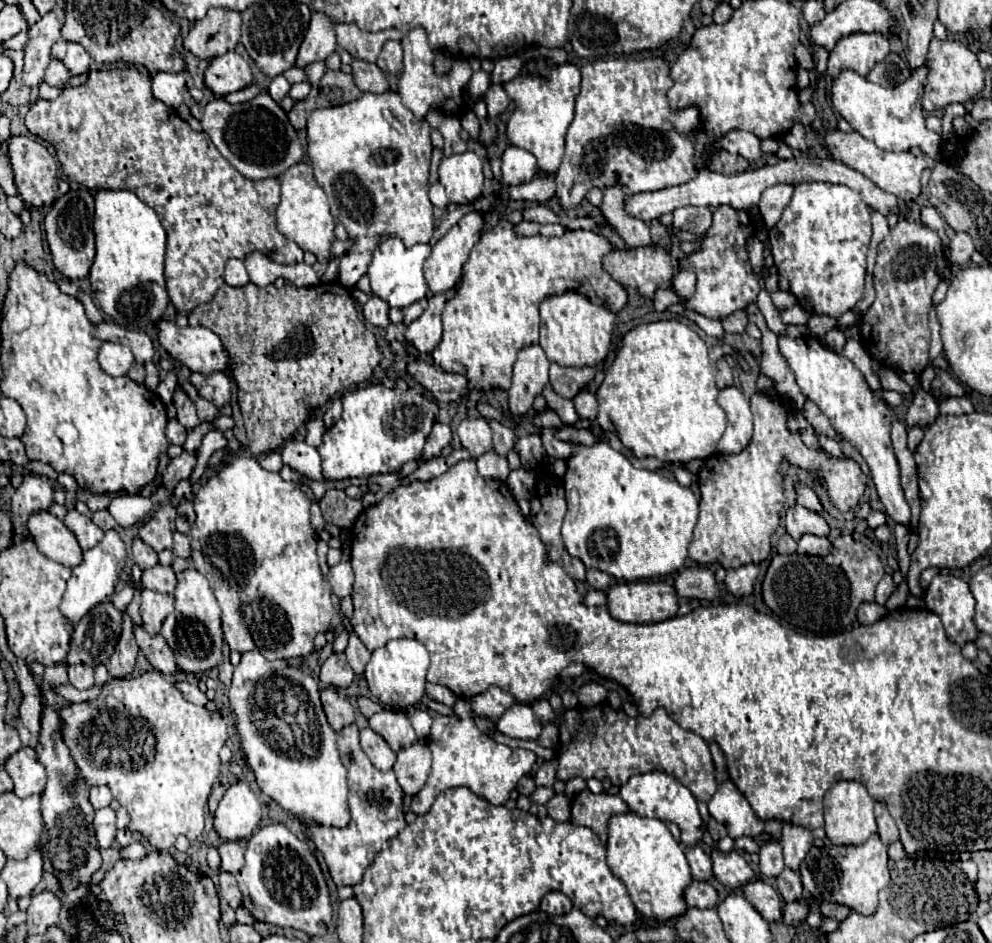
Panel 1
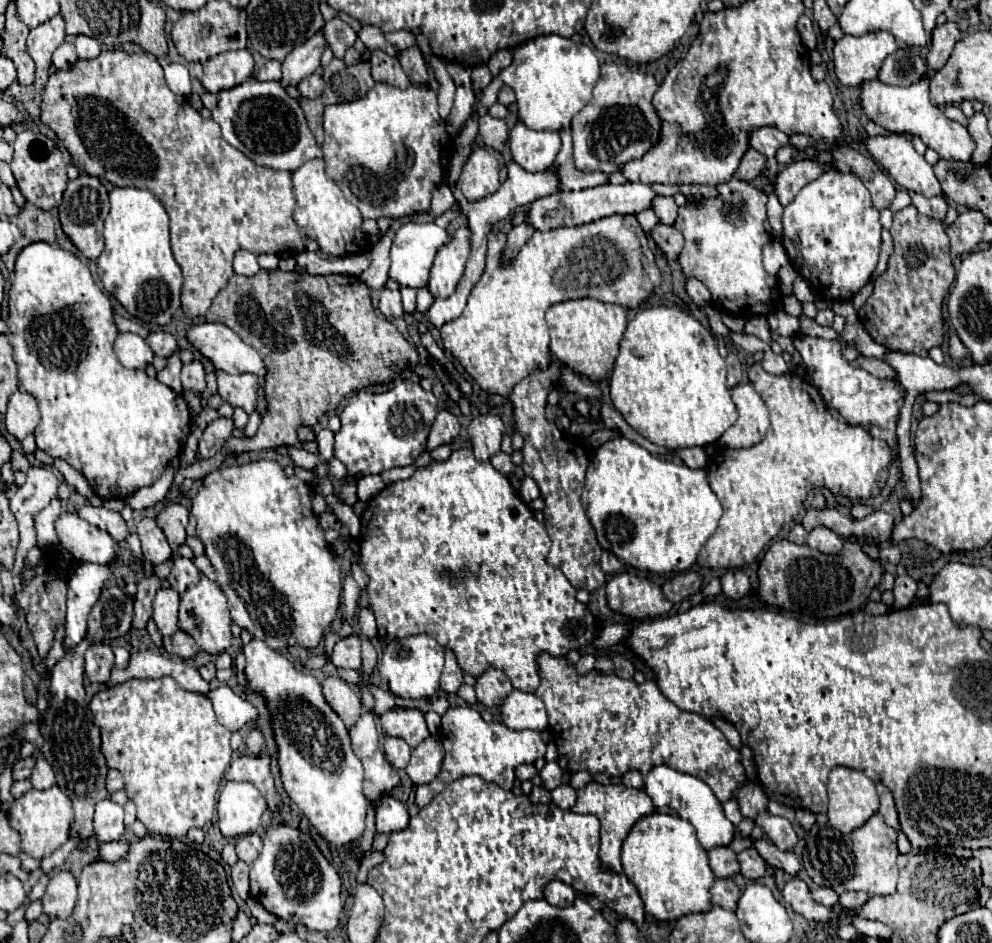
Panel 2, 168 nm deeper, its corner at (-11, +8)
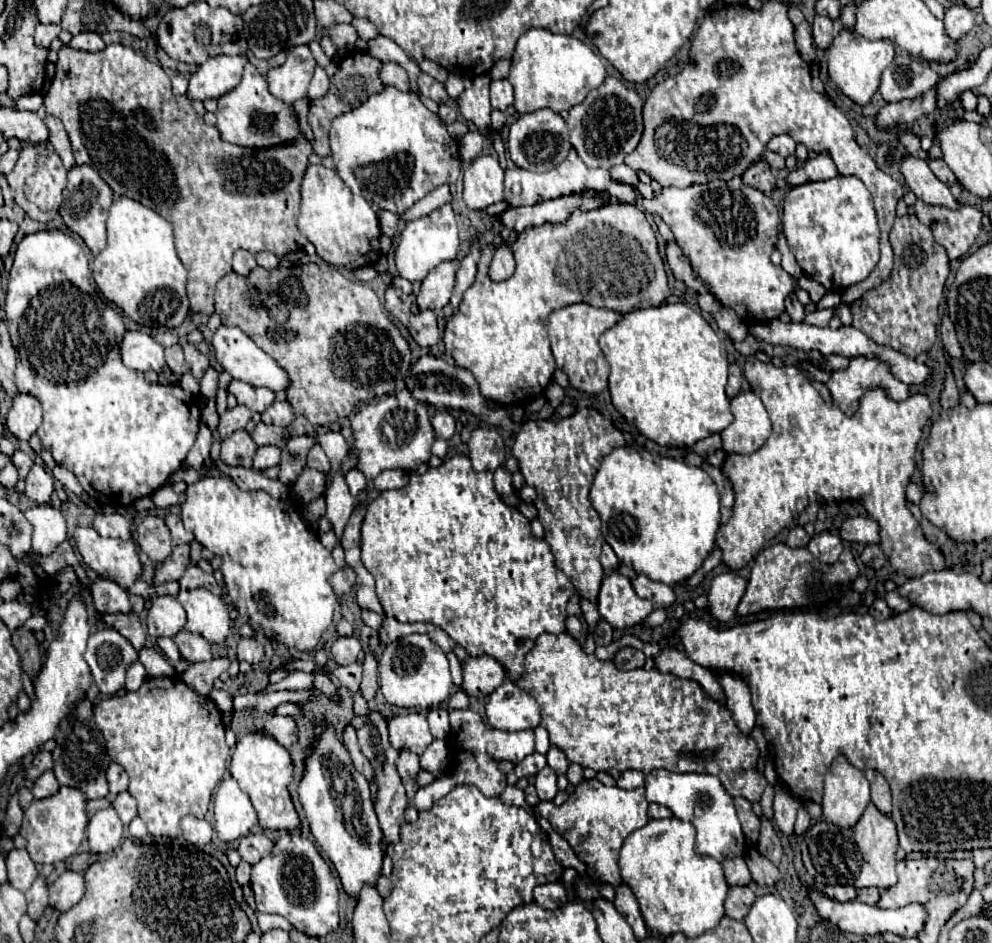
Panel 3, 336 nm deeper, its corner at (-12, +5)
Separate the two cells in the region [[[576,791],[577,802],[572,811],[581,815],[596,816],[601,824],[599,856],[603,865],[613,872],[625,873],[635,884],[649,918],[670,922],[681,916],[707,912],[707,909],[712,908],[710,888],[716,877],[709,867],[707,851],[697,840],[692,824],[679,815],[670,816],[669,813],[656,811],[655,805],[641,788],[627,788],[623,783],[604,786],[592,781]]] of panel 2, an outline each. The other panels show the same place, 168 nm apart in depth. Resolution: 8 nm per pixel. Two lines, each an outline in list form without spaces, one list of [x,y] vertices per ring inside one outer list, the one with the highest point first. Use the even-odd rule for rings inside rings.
[[[595,781],[589,782],[583,788],[576,789],[577,802],[572,808],[577,814],[591,814],[596,816],[601,824],[600,828],[600,852],[599,856],[609,870],[622,873],[622,844],[628,832],[640,818],[648,816],[656,811],[647,793],[641,788],[627,788],[622,784],[603,785]]]
[[[659,811],[643,816],[628,832],[622,844],[622,873],[635,884],[644,910],[649,918],[660,921],[676,921],[691,913],[707,912],[712,908],[710,888],[715,883],[715,875],[709,867],[707,851],[697,840],[695,828],[679,815],[670,816]]]

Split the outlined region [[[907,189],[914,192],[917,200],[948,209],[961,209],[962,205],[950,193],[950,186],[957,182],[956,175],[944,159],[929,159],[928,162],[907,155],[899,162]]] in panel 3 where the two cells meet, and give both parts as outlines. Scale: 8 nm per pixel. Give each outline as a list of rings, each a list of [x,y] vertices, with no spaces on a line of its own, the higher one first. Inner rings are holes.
[[[908,154],[899,162],[899,168],[904,175],[907,189],[914,192],[917,200],[952,210],[961,209],[962,205],[954,199],[949,186],[934,175],[926,160]]]
[[[929,159],[928,166],[938,179],[940,179],[942,183],[946,183],[949,187],[957,182],[956,175],[952,173],[950,167],[948,167],[944,159]]]

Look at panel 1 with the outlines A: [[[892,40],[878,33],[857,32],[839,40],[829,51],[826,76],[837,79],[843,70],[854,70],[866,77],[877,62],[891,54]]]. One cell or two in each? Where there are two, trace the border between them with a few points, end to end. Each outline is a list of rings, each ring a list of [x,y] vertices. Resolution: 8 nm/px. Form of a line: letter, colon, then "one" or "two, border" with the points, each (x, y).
A: one

